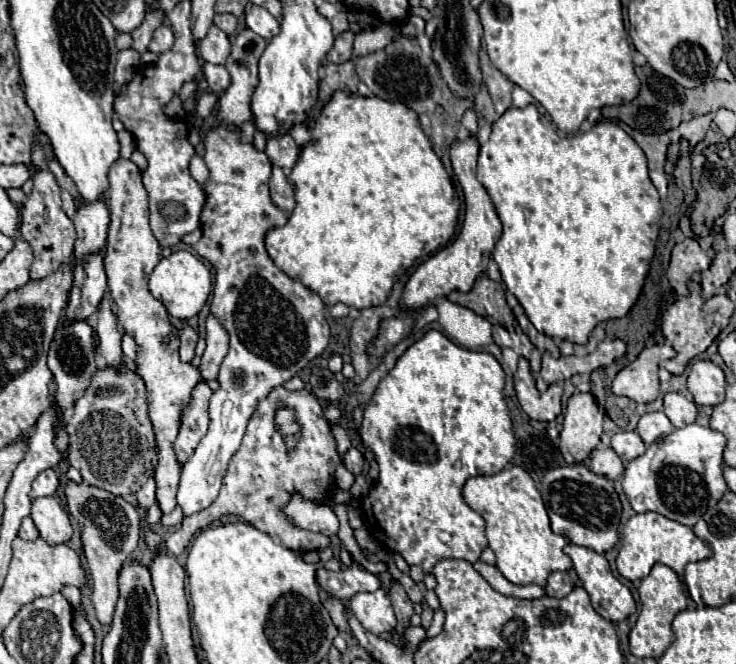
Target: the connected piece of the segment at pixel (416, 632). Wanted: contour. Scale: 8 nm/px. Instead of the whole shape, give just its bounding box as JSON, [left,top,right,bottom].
[402,627,426,645]

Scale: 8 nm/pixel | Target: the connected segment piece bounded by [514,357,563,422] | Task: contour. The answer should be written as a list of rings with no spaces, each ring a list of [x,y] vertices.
[[[520,357],[514,373],[514,389],[523,411],[532,419],[551,422],[561,414],[563,389],[552,384],[546,392],[540,393],[534,385],[529,362],[524,357]]]

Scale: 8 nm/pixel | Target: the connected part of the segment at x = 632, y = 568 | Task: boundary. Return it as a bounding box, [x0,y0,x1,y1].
[616,513,712,597]

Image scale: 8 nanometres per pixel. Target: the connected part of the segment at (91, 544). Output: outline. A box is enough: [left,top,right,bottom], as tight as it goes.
[66,481,140,625]

